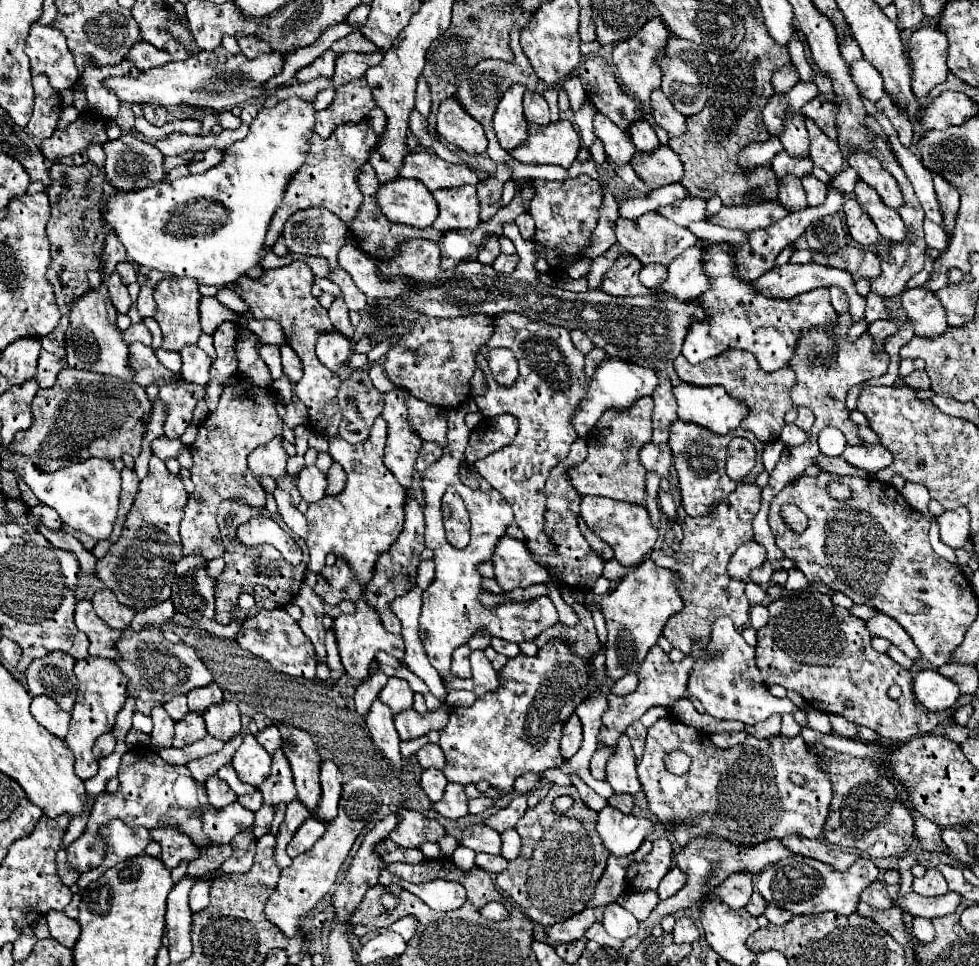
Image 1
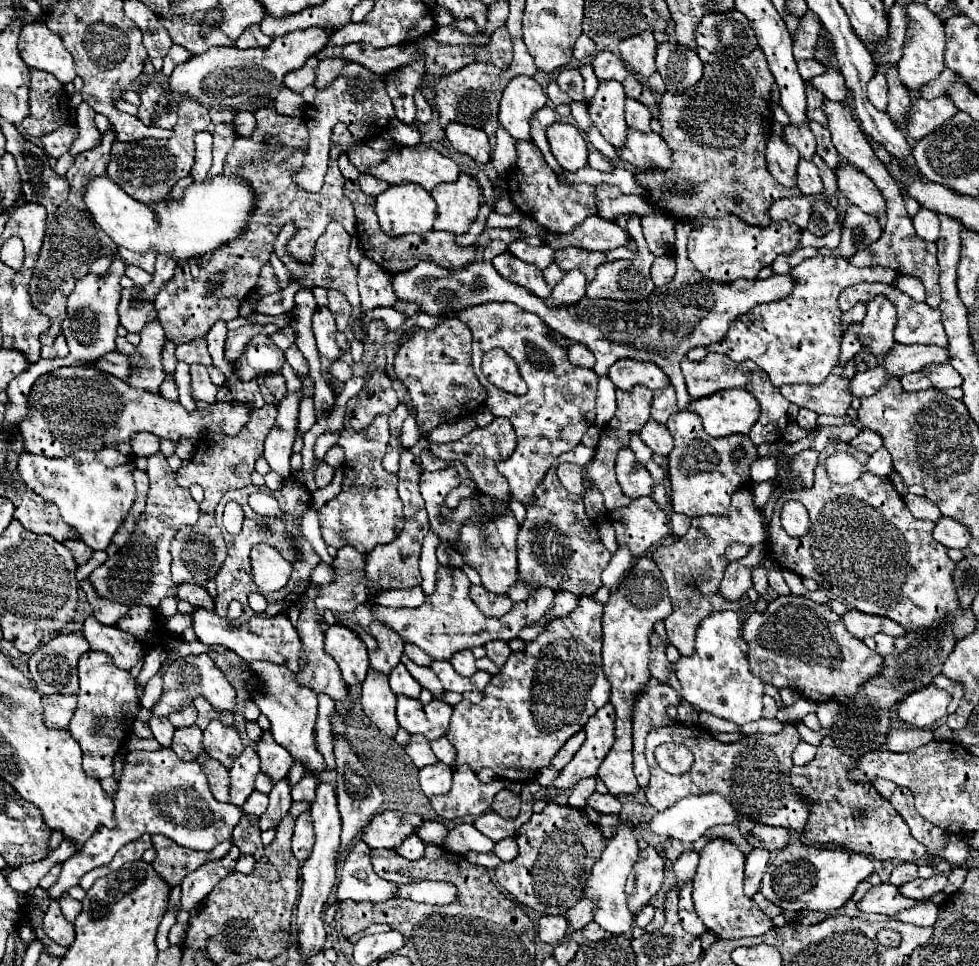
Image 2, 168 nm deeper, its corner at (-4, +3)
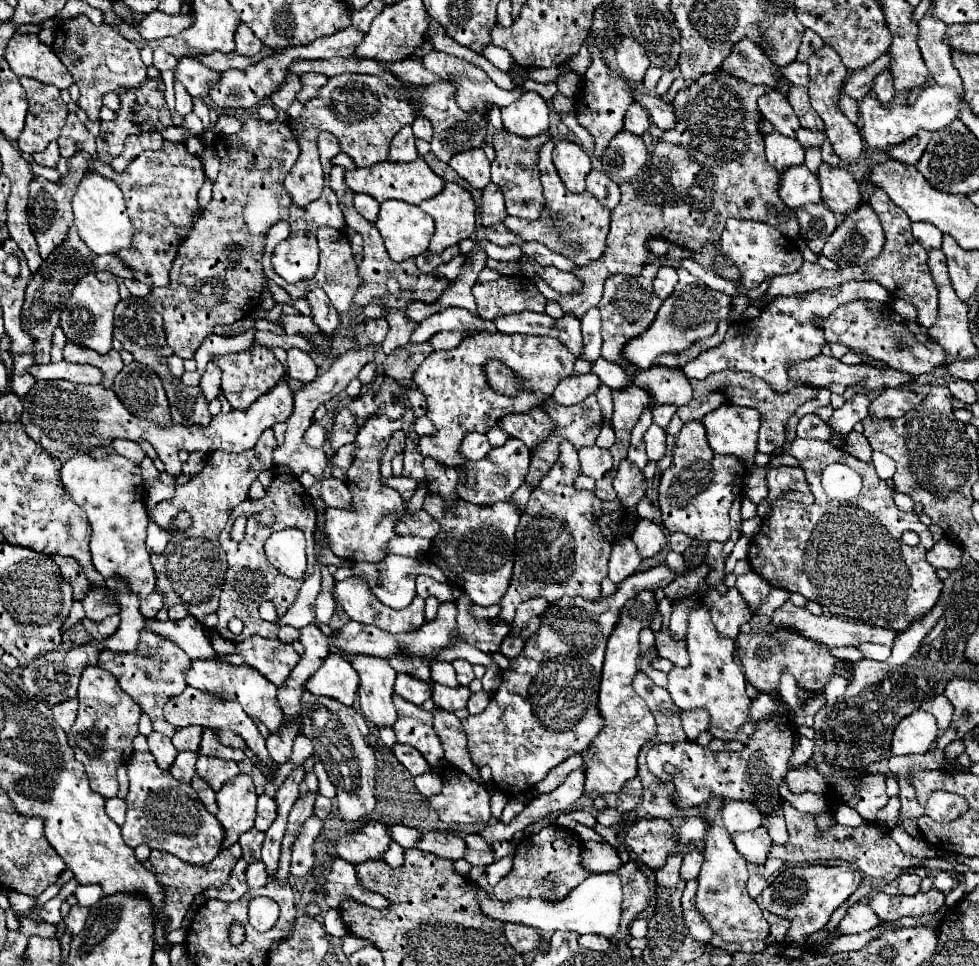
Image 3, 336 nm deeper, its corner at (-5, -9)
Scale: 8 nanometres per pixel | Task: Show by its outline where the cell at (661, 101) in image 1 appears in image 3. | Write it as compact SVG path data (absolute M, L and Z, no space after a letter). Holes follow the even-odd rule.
M650 66L650 68L648 68L648 72L646 72L646 76L644 76L644 88L646 88L648 92L654 92L654 88L656 88L656 84L658 84L662 72L664 72L664 70L660 70L658 66Z

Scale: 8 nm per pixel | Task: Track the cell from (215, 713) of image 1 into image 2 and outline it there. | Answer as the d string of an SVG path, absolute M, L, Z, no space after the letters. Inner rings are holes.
M215 720L203 734L203 750L229 770L233 766L233 760L243 752L243 742L233 726L227 728Z

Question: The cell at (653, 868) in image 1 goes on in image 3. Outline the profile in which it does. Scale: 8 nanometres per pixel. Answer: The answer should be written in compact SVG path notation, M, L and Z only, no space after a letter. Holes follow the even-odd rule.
M630 860L620 870L622 884L624 884L624 908L622 908L622 928L616 934L616 940L628 938L628 928L636 916L648 908L650 902L650 884L646 874L640 870L638 862Z

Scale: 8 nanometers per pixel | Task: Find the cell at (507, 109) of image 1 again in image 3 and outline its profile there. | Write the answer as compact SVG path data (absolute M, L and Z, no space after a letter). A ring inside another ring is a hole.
M524 92L520 100L502 108L504 128L520 138L532 138L548 130L550 110L546 100L536 92Z

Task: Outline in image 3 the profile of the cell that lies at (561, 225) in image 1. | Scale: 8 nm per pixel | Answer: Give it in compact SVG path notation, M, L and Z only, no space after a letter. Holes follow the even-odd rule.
M506 130L496 132L492 138L492 146L496 150L496 158L492 162L492 182L500 186L506 198L506 212L510 216L518 216L524 220L536 220L544 212L544 194L540 186L540 172L538 172L538 150L548 140L548 132L536 138L518 138Z

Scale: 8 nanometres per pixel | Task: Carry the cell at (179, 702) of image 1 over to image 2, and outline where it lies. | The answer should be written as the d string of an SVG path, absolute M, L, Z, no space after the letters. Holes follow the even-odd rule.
M187 706L187 708L183 708L183 710L175 712L175 714L171 714L169 720L171 720L171 724L173 724L175 728L193 726L195 720L197 720L197 710L195 710L195 706Z

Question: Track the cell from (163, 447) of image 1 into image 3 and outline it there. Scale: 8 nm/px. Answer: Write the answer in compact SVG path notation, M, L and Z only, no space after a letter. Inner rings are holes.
M118 440L118 442L114 442L112 446L114 446L114 450L116 450L118 454L122 454L124 458L128 458L128 460L132 460L132 462L136 462L136 464L140 464L140 462L146 458L146 452L140 448L138 442Z

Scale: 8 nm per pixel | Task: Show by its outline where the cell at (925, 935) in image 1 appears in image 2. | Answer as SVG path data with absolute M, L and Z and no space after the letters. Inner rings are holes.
M923 900L919 904L915 904L913 908L907 908L907 910L893 914L891 918L899 920L899 922L911 922L915 926L933 926L937 920L937 908L939 906L933 904L931 900Z

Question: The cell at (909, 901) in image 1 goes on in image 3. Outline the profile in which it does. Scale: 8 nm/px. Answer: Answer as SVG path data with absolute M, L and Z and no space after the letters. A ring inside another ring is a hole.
M860 902L848 910L848 914L840 920L838 928L842 934L858 934L858 932L870 930L878 924L880 924L880 918L876 918L876 912L872 912L866 906L866 902Z

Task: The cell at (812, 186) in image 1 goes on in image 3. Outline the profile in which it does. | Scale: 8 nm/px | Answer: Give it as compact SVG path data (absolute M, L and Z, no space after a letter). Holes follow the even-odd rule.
M804 164L792 166L780 178L780 198L792 208L800 208L808 202L822 202L820 182L816 182L816 176Z

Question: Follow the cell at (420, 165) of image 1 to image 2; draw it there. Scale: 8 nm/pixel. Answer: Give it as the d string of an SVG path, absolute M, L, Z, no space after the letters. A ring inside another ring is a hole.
M417 144L415 148L401 148L401 152L391 152L379 166L375 168L363 168L361 172L371 174L379 180L385 180L389 184L401 184L401 182L413 182L423 186L425 190L435 188L437 184L443 182L455 182L455 178L459 176L459 166L451 160L441 156L437 150L433 150L429 144Z

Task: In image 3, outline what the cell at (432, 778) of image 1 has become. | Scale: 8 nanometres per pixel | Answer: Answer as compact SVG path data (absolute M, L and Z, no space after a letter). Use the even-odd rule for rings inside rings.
M428 772L428 774L422 774L422 776L416 776L414 778L414 784L418 788L418 792L426 798L434 796L434 794L440 794L440 788L442 788L442 778L438 776L438 772Z

